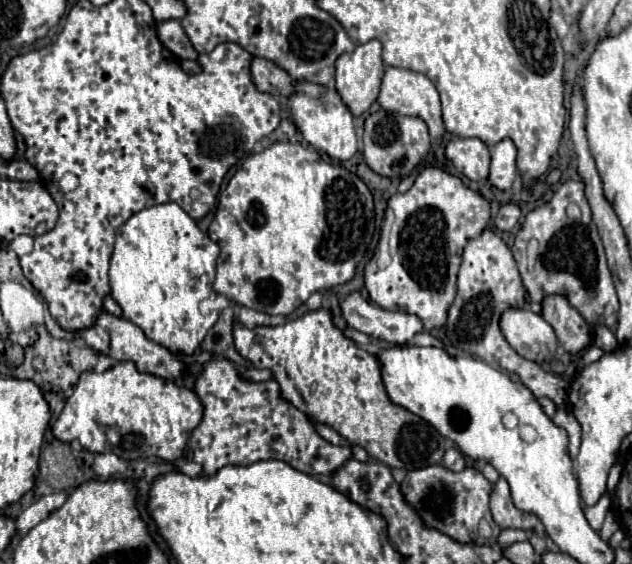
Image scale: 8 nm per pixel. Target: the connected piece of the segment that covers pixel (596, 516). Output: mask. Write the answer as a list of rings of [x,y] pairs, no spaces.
[[[603,496],[595,506],[585,506],[583,508],[585,510],[585,516],[587,516],[587,522],[589,522],[589,526],[595,530],[595,532],[599,532],[601,530],[601,524],[603,524],[603,518],[605,518],[605,514],[607,514],[607,510],[611,510],[611,500],[607,498],[607,496]]]

